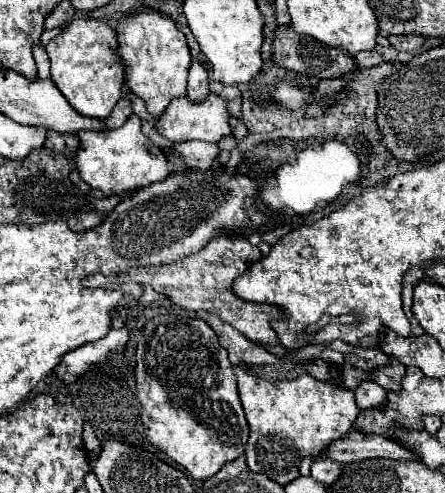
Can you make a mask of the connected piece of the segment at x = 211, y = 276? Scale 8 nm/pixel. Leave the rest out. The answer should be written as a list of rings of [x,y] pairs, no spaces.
[[[216,236],[210,240],[206,248],[202,248],[198,254],[164,264],[164,266],[146,266],[146,268],[132,268],[128,270],[128,278],[140,284],[150,284],[156,292],[166,294],[174,304],[178,304],[184,310],[194,312],[210,312],[216,314],[222,322],[234,326],[238,332],[242,332],[248,340],[260,342],[264,346],[276,346],[280,344],[276,332],[272,330],[272,316],[282,314],[282,310],[274,304],[256,304],[240,300],[232,292],[234,280],[244,274],[244,270],[262,258],[262,252],[252,246],[244,238],[228,238],[228,236]]]

